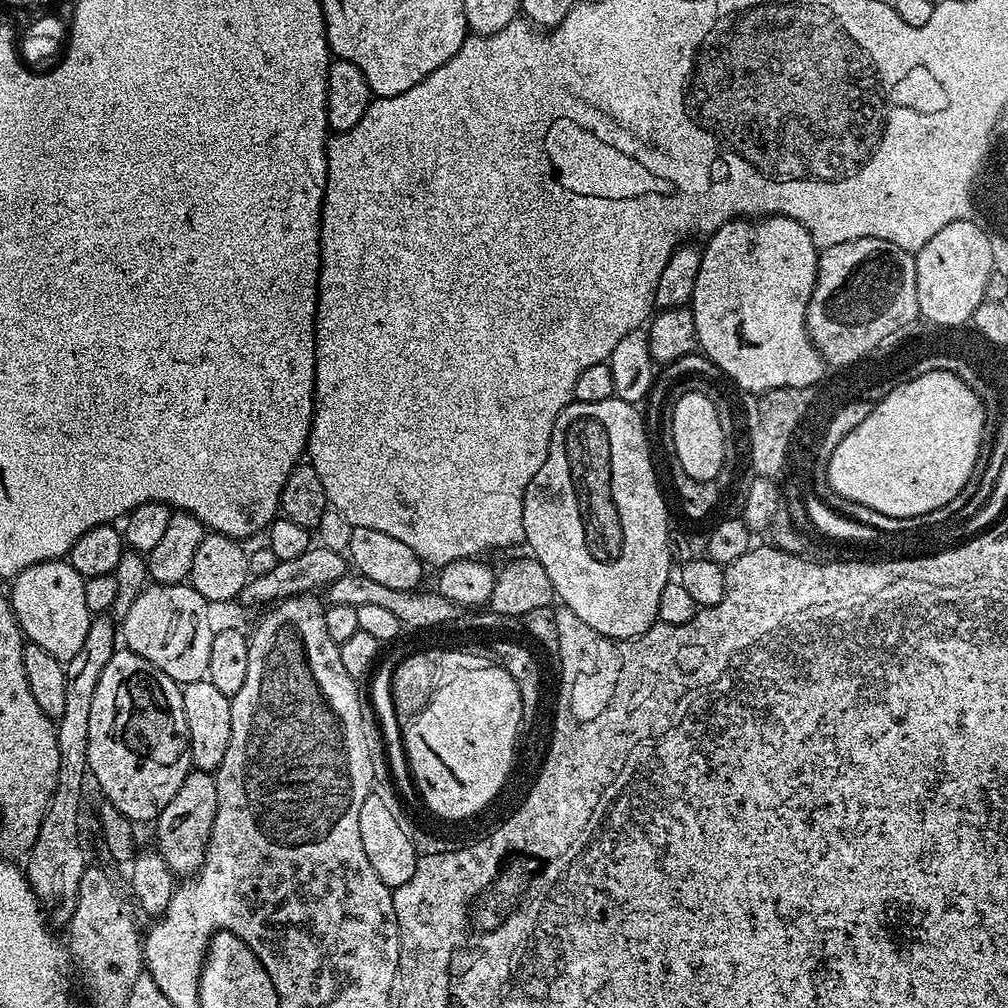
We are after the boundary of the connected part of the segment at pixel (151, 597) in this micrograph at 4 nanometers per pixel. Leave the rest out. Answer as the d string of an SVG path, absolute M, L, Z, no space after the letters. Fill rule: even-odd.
M183 582L179 584L157 584L149 583L143 591L140 591L134 604L130 606L130 612L122 621L122 640L131 652L146 658L158 670L165 672L171 680L183 686L190 682L198 682L208 675L210 666L210 642L214 625L208 617L210 605L198 590L192 588L191 583Z

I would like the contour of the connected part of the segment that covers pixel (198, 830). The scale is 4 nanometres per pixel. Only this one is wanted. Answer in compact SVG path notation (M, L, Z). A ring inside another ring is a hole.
M193 770L178 786L178 794L170 798L170 806L162 810L162 814L154 822L156 828L155 847L165 859L169 867L177 877L192 878L200 871L204 864L208 843L214 830L214 820L218 810L218 790L216 789L216 777L211 772Z

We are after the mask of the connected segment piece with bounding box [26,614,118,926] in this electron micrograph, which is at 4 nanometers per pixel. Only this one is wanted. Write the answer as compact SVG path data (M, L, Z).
M100 614L93 619L90 630L86 630L82 650L78 650L78 654L74 654L74 658L66 664L66 708L56 724L60 755L58 782L38 838L26 856L28 884L40 899L41 909L53 925L67 925L78 902L79 883L86 867L84 844L80 841L80 799L84 796L84 776L86 780L89 775L90 706L94 703L94 690L98 690L102 670L106 670L106 662L110 662L117 650L117 625L111 615Z

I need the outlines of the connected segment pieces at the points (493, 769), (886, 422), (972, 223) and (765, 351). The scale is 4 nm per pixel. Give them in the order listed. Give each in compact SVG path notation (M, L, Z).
M478 667L482 668L468 668L450 677L445 684L443 681L425 708L408 720L403 729L404 749L408 751L408 765L412 767L419 799L424 799L425 806L444 820L464 820L482 811L507 782L516 756L516 739L522 727L522 698L518 686L514 686L514 678L510 678L504 668Z
M948 371L922 374L912 381L898 385L898 387L890 390L888 394L882 396L881 400L874 404L873 409L870 410L870 414L867 414L862 422L858 422L858 424L842 438L833 452L833 456L829 458L826 479L828 478L829 486L841 496L841 501L861 504L863 507L868 507L874 514L880 515L881 512L886 518L927 517L930 510L938 510L938 506L946 506L946 502L950 502L950 498L954 498L954 494L958 494L958 490L962 490L966 478L970 478L970 470L974 470L974 462L978 458L980 441L985 439L986 436L986 432L984 432L984 422L986 423L984 405L982 405L979 397L976 396L970 385L960 380L959 376Z
M975 219L950 222L950 226L942 226L942 230L915 253L920 304L924 304L924 312L928 312L932 320L939 320L948 327L955 326L956 320L966 324L964 316L976 308L976 300L986 300L984 291L993 274L990 238L976 223Z
M785 216L737 218L726 222L718 231L711 233L707 240L708 245L703 245L702 248L698 278L694 282L693 296L690 301L690 307L694 314L694 330L696 331L697 345L706 344L706 346L712 346L712 353L708 358L713 360L721 368L723 375L727 378L729 376L732 379L732 384L740 390L744 389L744 376L746 376L746 385L750 384L750 376L768 376L766 378L768 392L775 388L784 387L790 387L794 390L798 384L806 384L809 380L815 380L816 376L820 374L820 362L816 359L815 352L808 346L806 310L814 292L820 252L817 249L814 238L806 230L806 226L802 226L802 222L798 222L794 218L786 218Z

